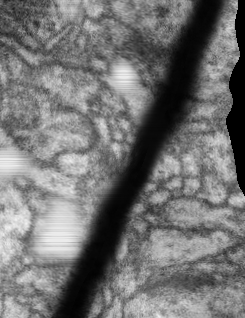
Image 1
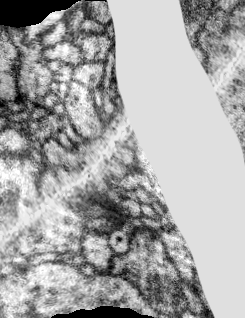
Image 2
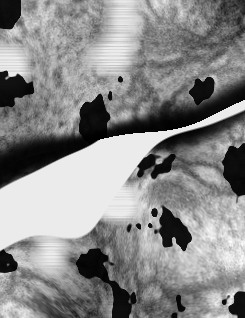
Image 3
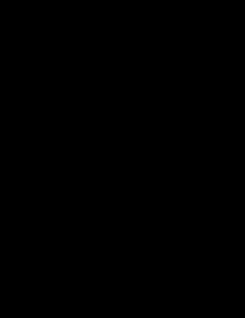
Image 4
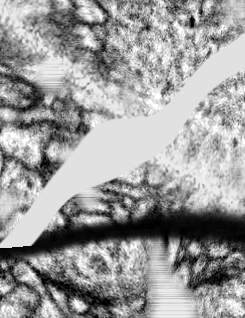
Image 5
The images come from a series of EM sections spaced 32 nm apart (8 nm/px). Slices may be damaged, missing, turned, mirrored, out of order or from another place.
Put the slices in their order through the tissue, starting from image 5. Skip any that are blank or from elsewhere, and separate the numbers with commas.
5, 3, 2, 1

